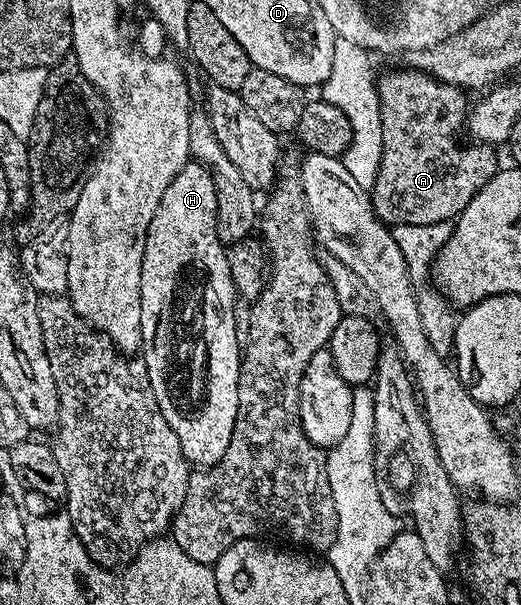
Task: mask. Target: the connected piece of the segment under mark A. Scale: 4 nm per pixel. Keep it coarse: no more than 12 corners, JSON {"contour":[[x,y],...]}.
{"contour":[[380,77],[387,222],[461,215],[499,170],[460,87]]}

